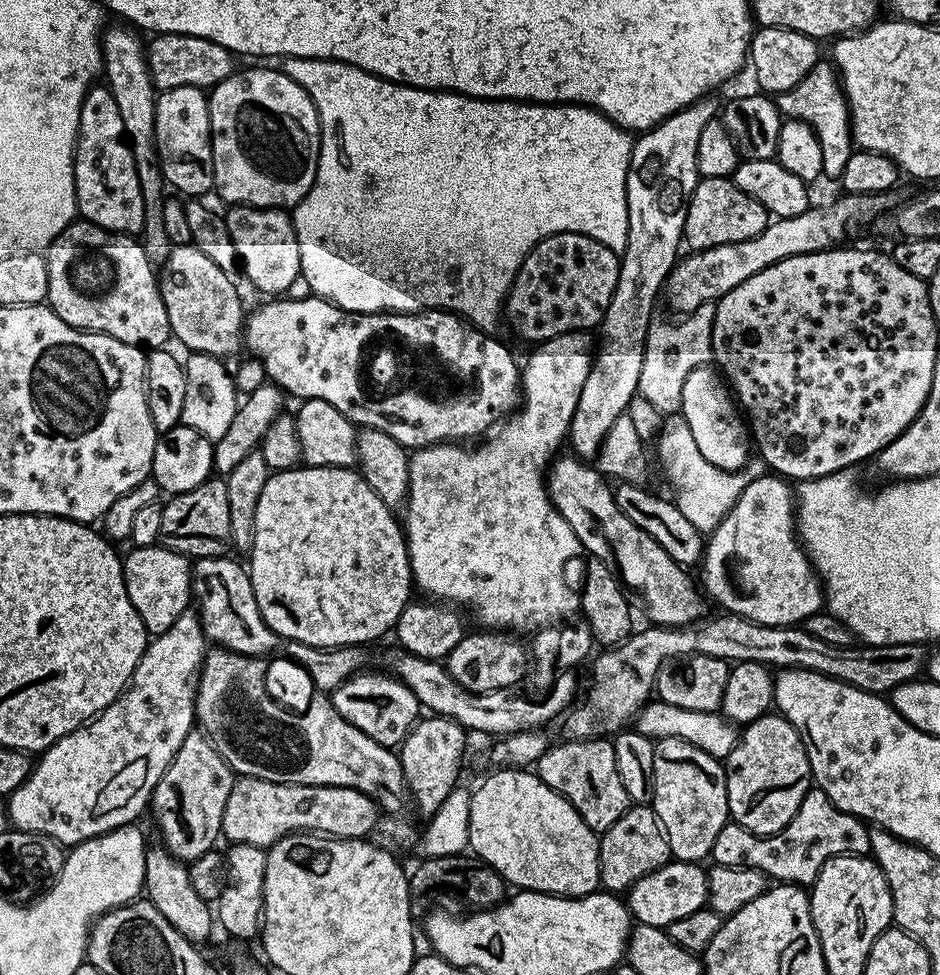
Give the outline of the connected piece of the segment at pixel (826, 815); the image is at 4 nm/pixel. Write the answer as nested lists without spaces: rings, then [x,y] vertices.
[[[813,787],[806,794],[806,798],[802,798],[802,806],[798,806],[792,821],[775,836],[756,836],[737,824],[731,822],[724,824],[722,830],[718,830],[718,838],[714,838],[711,859],[717,864],[747,864],[750,868],[762,870],[776,882],[811,886],[829,858],[851,853],[852,844],[867,845],[868,833],[869,829],[857,817],[838,810],[838,806],[830,802],[830,798],[822,789]]]

